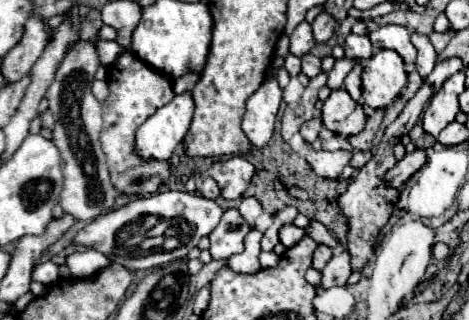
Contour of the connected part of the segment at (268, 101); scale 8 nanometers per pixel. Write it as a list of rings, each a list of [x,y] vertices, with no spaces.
[[[275,58],[273,76],[267,78],[263,86],[247,100],[241,126],[255,148],[263,148],[273,136],[275,116],[281,104],[281,88],[277,84],[279,68],[283,68],[283,58]]]

